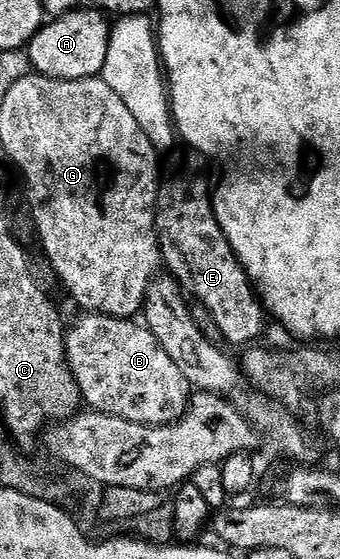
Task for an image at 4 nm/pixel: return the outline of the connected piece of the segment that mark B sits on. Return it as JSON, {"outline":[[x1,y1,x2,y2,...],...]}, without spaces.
{"outline":[[82,315,77,325,65,333,65,360,73,371,75,382,81,391,82,401,90,409,108,416,118,416,136,424,174,424,189,408,191,389,179,366,151,334,144,323,133,318,116,316]]}

